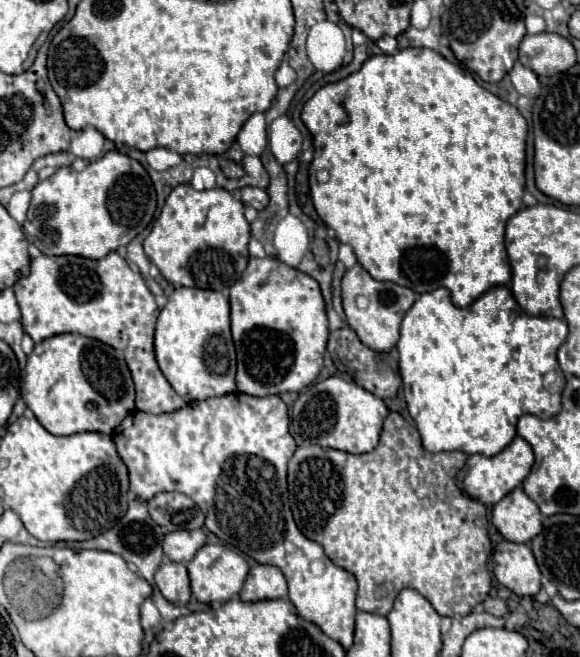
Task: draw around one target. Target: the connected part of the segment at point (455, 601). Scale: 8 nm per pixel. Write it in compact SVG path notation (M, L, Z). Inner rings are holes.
M389 413L383 423L379 445L373 453L351 455L335 449L323 451L319 445L297 447L289 461L289 507L299 531L319 543L325 555L341 569L355 575L359 583L357 609L377 615L391 611L393 599L377 597L377 589L391 583L395 593L401 589L419 591L441 617L469 615L491 591L487 559L491 541L487 535L487 509L481 501L467 497L457 487L457 473L467 455L463 451L429 453L421 445L419 431L399 413Z

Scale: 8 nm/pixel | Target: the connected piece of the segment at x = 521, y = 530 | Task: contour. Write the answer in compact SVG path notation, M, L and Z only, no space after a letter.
M521 487L513 489L493 507L491 519L499 533L513 543L529 543L543 529L537 503Z

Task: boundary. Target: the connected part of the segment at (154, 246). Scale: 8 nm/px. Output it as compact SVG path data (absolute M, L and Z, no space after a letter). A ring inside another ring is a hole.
M179 185L167 197L143 247L169 283L223 293L239 281L247 267L249 237L243 203L233 199L229 191L221 187L195 191L191 185Z

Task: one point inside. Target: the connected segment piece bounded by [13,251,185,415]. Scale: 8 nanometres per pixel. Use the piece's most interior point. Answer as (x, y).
(106, 300)

